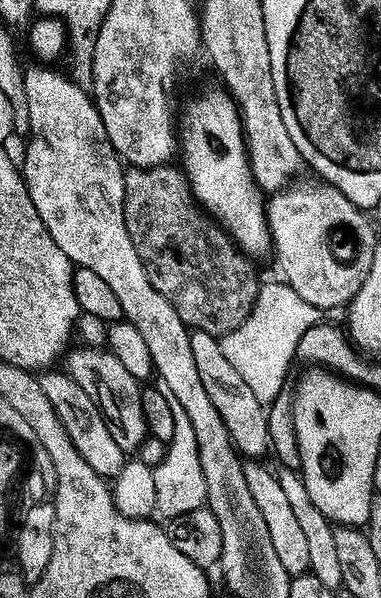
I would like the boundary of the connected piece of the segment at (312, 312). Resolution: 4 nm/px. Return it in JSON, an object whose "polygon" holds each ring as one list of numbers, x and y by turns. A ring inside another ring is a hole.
{"polygon":[[283,280,264,281,251,315,236,330,220,337,223,356,233,365,254,395,263,402,276,398,288,385,287,369,296,361,295,349,310,326,320,321,321,310,306,303]]}

